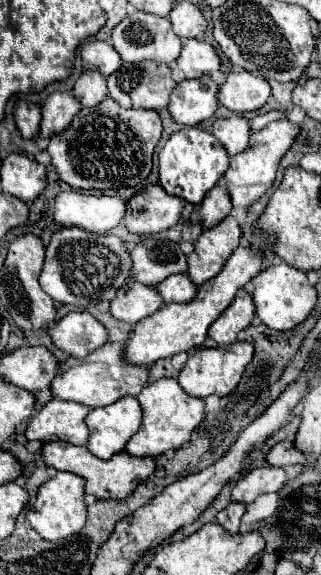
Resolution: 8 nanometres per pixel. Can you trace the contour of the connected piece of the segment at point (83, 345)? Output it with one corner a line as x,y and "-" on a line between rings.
70,312
48,330
52,342
72,358
84,358
108,342
108,332
88,312

